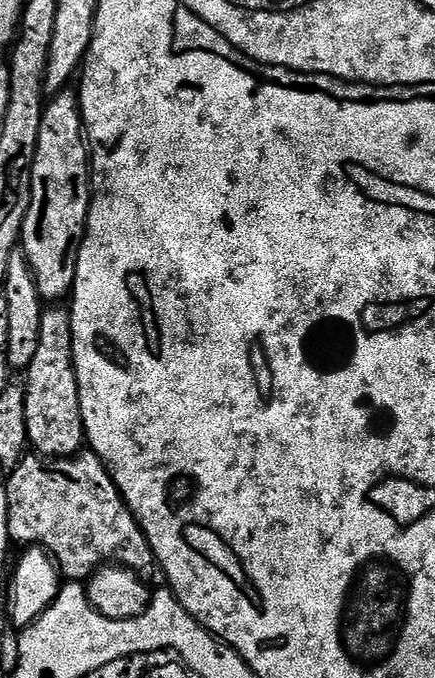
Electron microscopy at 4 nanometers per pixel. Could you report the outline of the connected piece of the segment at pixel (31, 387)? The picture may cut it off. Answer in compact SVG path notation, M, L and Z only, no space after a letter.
M64 306L45 307L42 314L38 350L34 354L34 362L30 362L26 369L28 385L24 388L22 404L22 411L26 414L28 443L45 458L71 458L86 444L74 366L72 314L67 307L60 307Z

